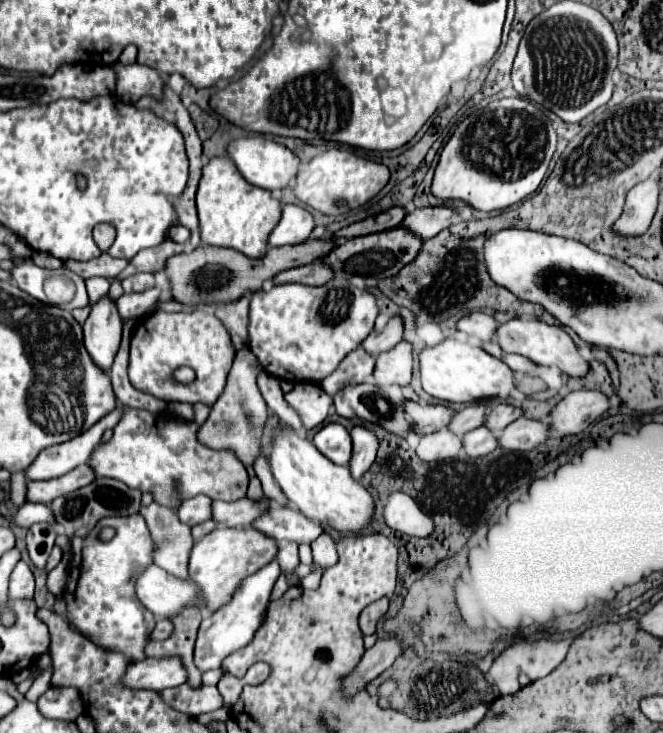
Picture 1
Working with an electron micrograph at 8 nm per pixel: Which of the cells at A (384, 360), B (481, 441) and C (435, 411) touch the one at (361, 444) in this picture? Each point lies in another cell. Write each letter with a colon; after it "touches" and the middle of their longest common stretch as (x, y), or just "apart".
A: apart
B: apart
C: apart

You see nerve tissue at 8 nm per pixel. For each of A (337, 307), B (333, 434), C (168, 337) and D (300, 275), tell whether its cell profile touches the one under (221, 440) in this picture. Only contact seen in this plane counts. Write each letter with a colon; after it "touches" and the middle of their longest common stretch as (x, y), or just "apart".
A: touches (255, 356)
B: apart
C: touches (226, 378)
D: apart

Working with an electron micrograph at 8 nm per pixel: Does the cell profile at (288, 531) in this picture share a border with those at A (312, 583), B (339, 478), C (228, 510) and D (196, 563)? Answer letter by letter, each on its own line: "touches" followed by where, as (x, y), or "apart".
A: apart
B: touches (307, 517)
C: touches (262, 514)
D: touches (266, 534)

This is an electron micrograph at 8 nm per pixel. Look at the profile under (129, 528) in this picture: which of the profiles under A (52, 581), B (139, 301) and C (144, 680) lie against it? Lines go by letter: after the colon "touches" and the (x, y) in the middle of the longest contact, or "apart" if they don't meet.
A: touches (67, 576)
B: apart
C: touches (139, 661)

